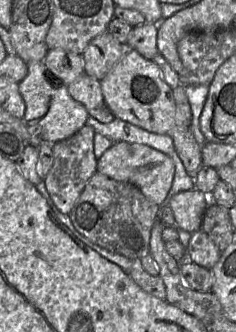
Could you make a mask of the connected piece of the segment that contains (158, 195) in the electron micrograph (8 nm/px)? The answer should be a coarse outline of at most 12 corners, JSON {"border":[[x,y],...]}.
{"border":[[114,142],[97,172],[135,185],[160,206],[175,165],[150,146]]}

